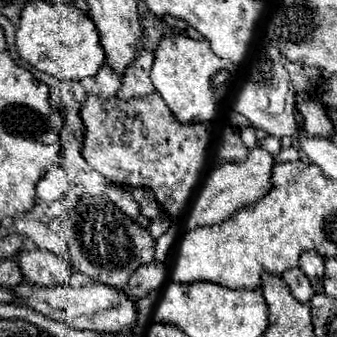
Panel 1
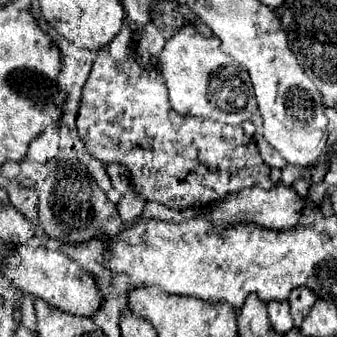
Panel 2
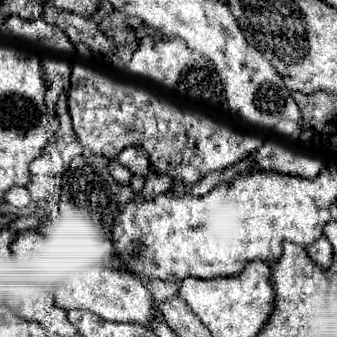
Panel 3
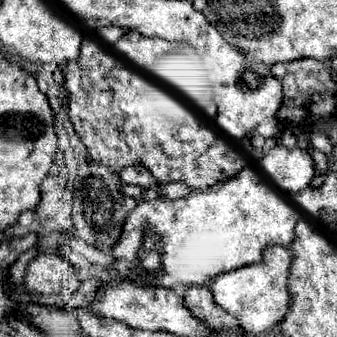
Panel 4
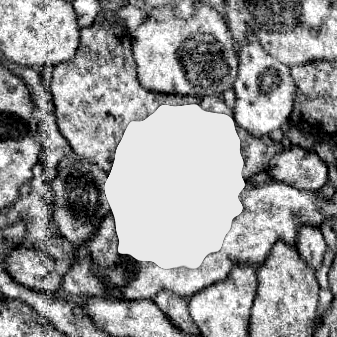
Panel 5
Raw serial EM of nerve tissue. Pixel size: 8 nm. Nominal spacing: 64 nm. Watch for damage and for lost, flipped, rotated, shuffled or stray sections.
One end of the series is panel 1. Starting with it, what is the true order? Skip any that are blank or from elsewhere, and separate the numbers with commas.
1, 2, 3, 4, 5

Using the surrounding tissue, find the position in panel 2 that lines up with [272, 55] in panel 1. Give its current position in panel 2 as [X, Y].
[319, 99]

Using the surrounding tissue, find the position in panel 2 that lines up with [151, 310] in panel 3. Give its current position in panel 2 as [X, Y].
[110, 312]

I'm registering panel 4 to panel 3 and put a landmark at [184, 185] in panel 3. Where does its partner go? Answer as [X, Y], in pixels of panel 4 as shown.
[196, 190]

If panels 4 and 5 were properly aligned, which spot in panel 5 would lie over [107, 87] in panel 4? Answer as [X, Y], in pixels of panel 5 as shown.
[100, 94]

